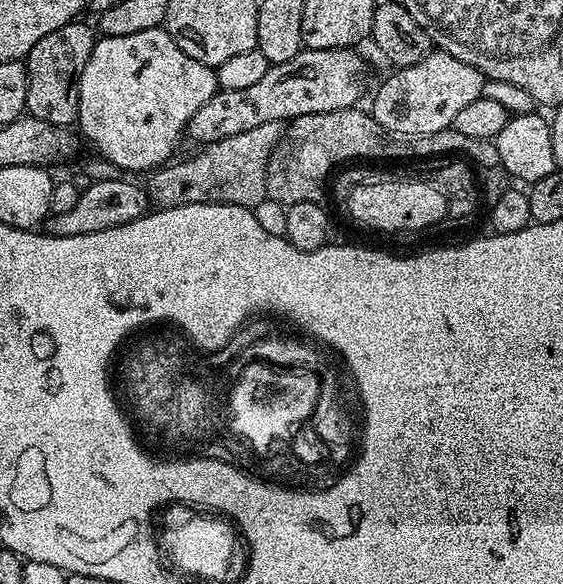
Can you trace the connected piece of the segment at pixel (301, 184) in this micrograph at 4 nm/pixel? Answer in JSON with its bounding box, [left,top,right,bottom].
[267,106,499,206]

